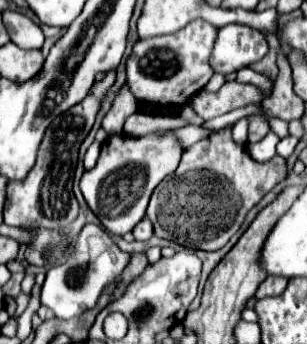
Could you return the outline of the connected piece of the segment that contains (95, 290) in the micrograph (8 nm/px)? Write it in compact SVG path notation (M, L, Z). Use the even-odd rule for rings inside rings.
M86 224L80 230L76 242L70 246L66 260L52 266L46 272L40 304L50 308L56 314L56 318L62 318L62 320L76 318L96 306L102 290L122 274L128 260L130 260L130 253L122 252L102 226Z

